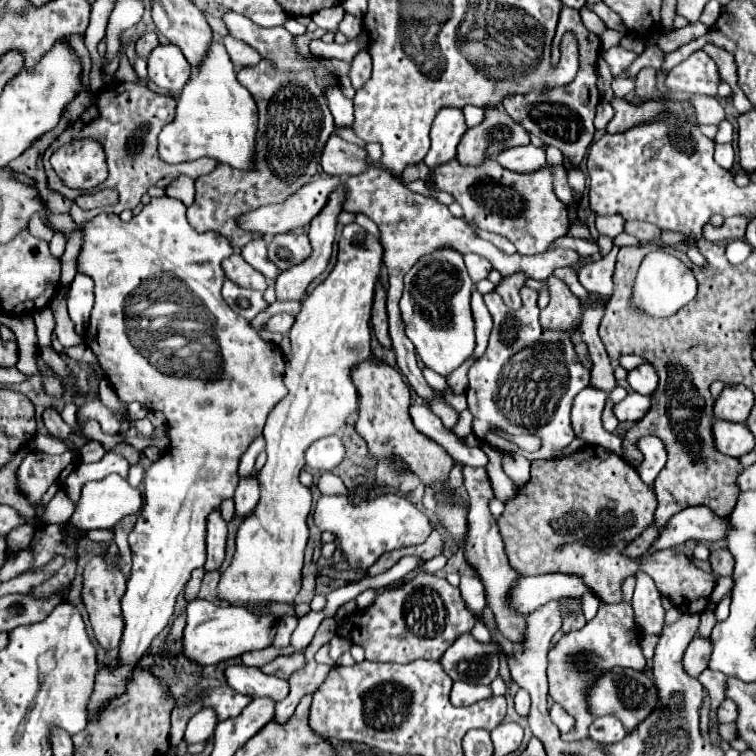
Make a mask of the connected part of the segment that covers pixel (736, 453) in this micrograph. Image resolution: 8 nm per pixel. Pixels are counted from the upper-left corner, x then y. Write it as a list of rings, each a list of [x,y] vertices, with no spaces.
[[[717,419],[713,423],[713,435],[717,449],[731,457],[741,457],[755,447],[755,437],[743,423],[725,423],[723,419]]]

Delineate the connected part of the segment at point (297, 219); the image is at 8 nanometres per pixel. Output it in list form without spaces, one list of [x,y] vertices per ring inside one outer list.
[[[325,177],[325,179],[317,179],[313,183],[307,183],[305,187],[301,187],[295,195],[291,195],[285,203],[277,203],[277,205],[267,205],[267,207],[259,207],[251,213],[241,215],[241,219],[237,219],[237,225],[247,231],[247,233],[257,233],[263,237],[275,237],[277,233],[287,233],[293,231],[297,227],[305,227],[327,203],[329,193],[341,183],[339,177]]]

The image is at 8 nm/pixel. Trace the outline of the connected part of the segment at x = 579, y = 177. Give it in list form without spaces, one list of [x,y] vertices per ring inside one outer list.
[[[567,161],[567,171],[569,171],[569,185],[573,187],[573,191],[583,193],[585,191],[585,175],[581,171],[575,171],[569,161]]]

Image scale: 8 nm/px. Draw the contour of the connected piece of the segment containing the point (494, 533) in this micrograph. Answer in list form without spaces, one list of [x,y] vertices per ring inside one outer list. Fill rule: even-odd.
[[[463,467],[463,485],[465,485],[465,491],[469,495],[469,515],[467,515],[467,521],[469,521],[469,533],[465,537],[465,551],[467,551],[467,559],[469,563],[473,565],[473,569],[479,573],[483,585],[485,585],[485,593],[487,593],[487,603],[491,605],[493,613],[495,613],[495,621],[497,621],[497,627],[499,631],[509,637],[513,643],[517,643],[517,639],[521,639],[521,631],[525,629],[525,617],[523,615],[517,615],[515,611],[509,609],[507,605],[507,595],[509,595],[509,589],[513,587],[513,583],[517,581],[517,571],[511,569],[509,565],[509,559],[505,555],[505,545],[503,545],[503,539],[499,535],[499,527],[489,511],[489,501],[493,499],[493,489],[491,489],[491,483],[489,483],[489,477],[487,477],[487,471],[477,467]]]

